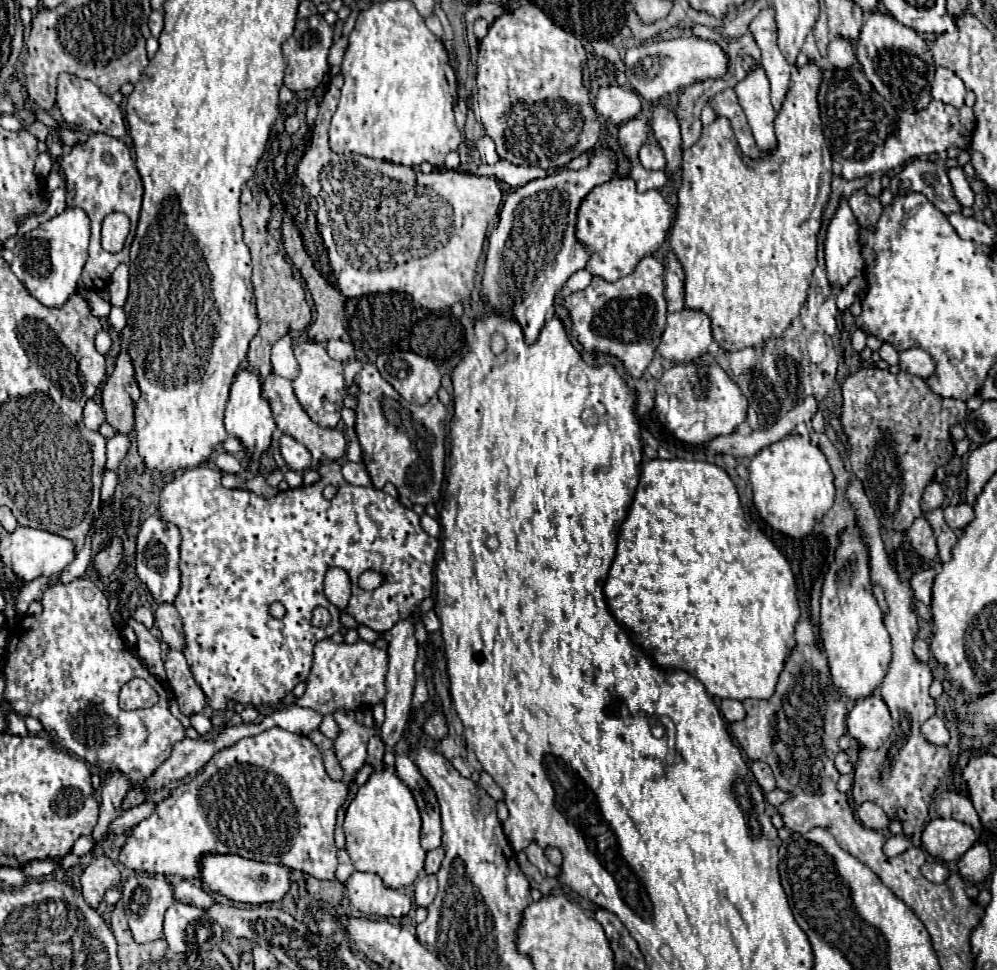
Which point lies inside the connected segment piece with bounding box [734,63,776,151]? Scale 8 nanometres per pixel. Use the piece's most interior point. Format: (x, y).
(753, 92)

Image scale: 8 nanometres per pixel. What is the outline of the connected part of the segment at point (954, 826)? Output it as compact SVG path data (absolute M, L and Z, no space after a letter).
M932 819L922 831L924 849L938 861L960 859L976 843L976 833L970 825L956 819Z

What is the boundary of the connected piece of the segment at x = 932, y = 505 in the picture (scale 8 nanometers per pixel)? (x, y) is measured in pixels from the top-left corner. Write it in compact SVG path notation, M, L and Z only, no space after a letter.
M932 481L926 489L924 489L924 495L922 495L922 511L928 513L928 509L936 509L940 507L944 501L944 491L942 491L942 485Z

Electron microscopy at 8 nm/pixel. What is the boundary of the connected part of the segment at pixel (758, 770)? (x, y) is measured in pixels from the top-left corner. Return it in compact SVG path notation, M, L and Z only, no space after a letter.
M754 761L754 763L752 763L752 773L754 773L758 785L760 785L766 793L772 791L772 789L776 789L776 781L774 781L774 775L772 775L772 769L770 769L768 763L764 763L764 761Z

